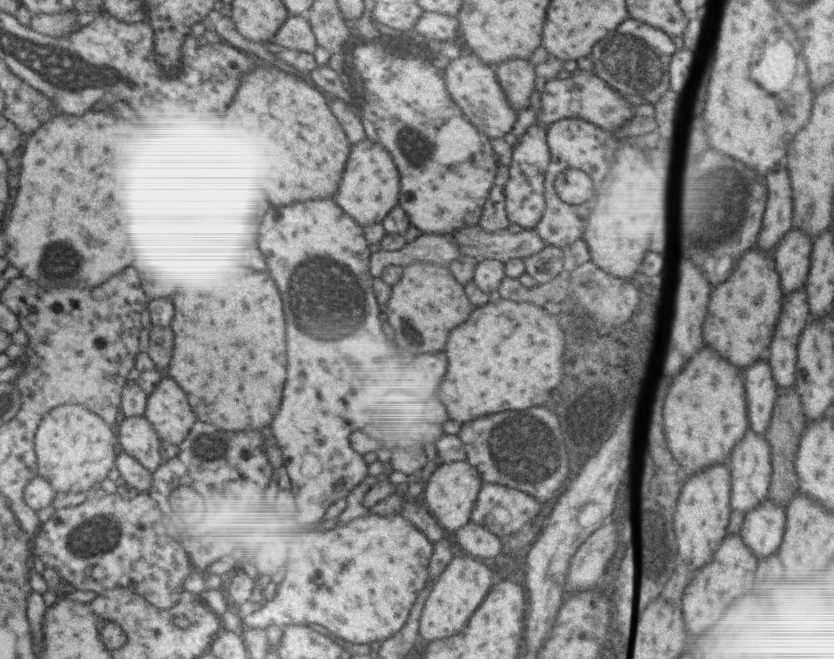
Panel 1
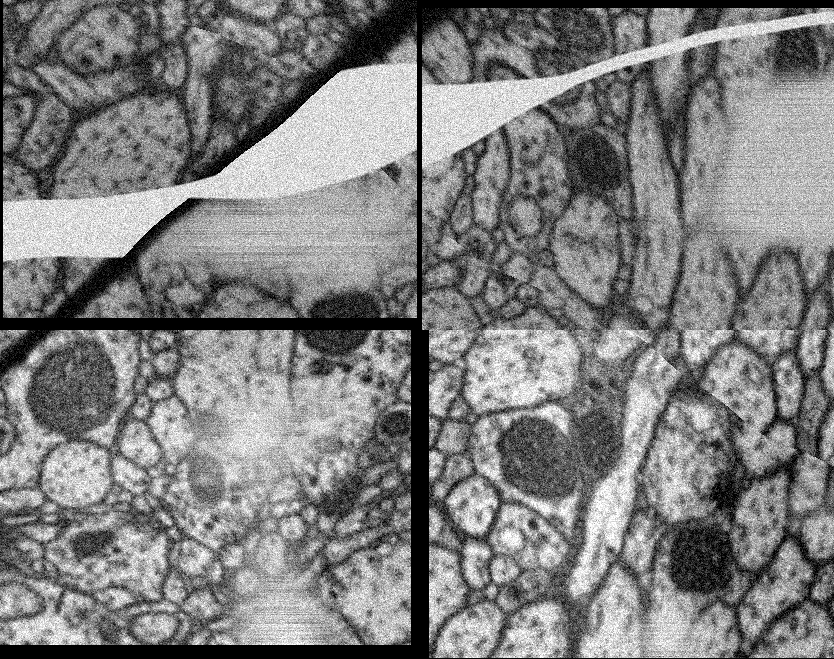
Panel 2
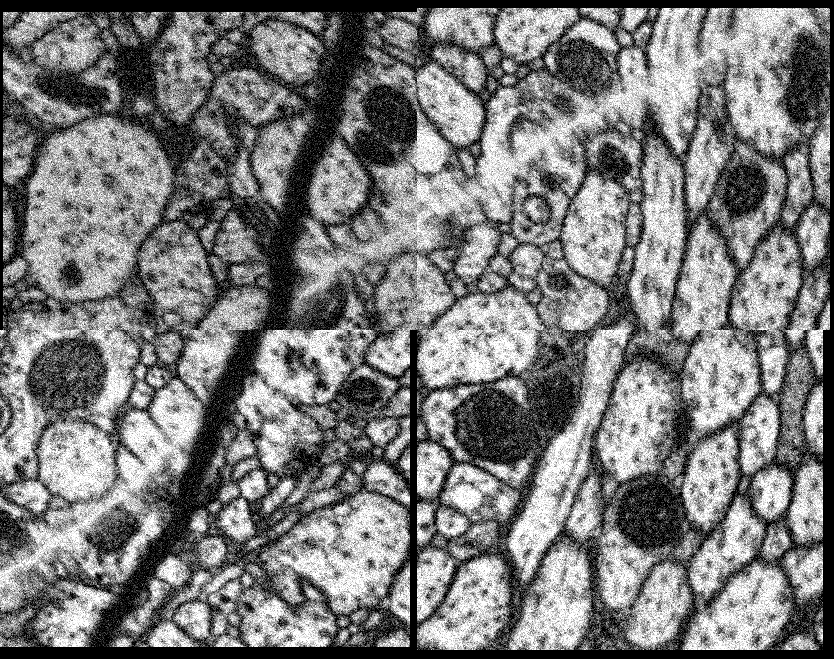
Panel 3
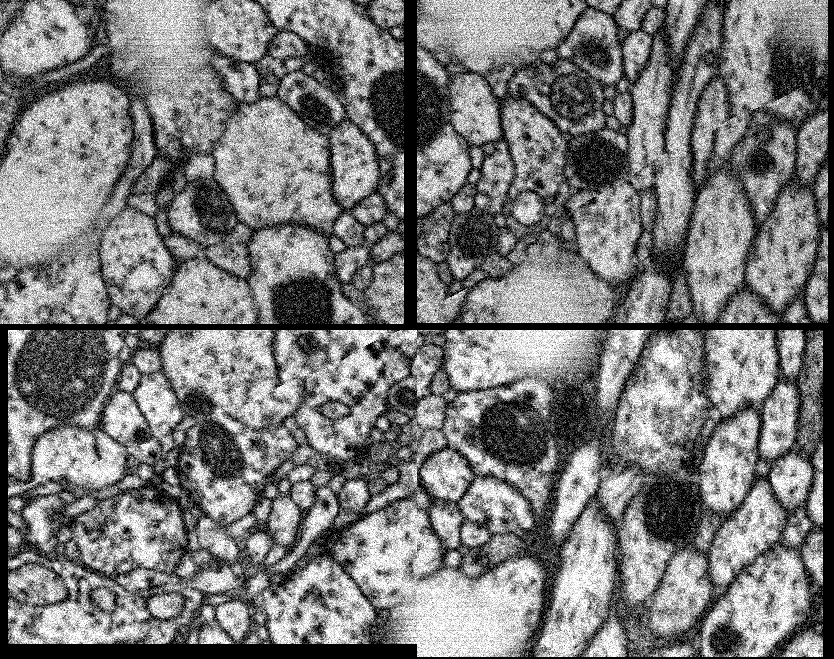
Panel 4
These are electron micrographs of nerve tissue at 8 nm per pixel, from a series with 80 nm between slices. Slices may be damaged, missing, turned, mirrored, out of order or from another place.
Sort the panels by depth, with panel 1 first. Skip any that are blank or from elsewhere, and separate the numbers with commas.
1, 3, 2, 4

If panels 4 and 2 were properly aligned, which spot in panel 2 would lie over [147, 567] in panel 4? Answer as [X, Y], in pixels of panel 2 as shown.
[131, 588]

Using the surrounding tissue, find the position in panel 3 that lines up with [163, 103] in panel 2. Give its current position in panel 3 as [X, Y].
[139, 123]

